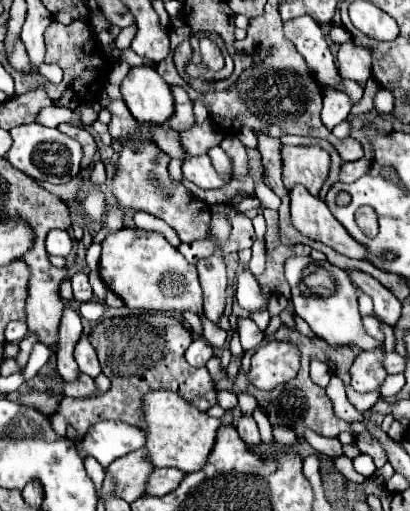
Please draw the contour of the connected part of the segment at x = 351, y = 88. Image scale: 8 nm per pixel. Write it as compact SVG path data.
M340 77L340 81L342 81L342 91L344 91L344 93L348 93L348 95L352 97L352 101L356 103L356 101L362 97L364 89L362 89L356 81L346 81L346 79L342 79L342 77Z

